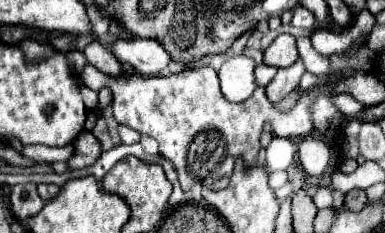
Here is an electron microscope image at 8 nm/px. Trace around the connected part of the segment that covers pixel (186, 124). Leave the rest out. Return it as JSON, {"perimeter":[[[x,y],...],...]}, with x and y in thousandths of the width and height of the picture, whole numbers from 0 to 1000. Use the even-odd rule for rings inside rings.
{"perimeter":[[[221,275],[205,318],[216,361],[236,386],[257,395],[262,378],[283,378],[294,395],[294,489],[299,515],[330,549],[345,549],[361,575],[382,575],[408,601],[413,652],[423,678],[444,687],[475,815],[491,815],[501,781],[522,781],[527,798],[579,807],[590,798],[590,747],[600,747],[610,678],[631,670],[631,687],[657,712],[668,687],[668,652],[678,635],[673,584],[683,567],[688,524],[704,524],[714,584],[797,584],[813,558],[808,515],[808,446],[823,412],[865,412],[865,386],[881,352],[896,352],[912,318],[860,326],[849,352],[829,361],[813,395],[797,395],[777,421],[777,438],[756,472],[725,472],[699,438],[688,378],[662,378],[662,395],[621,446],[584,429],[569,386],[564,309],[543,283],[527,292],[481,292],[444,326],[366,326],[356,309],[314,309],[304,326],[273,318],[236,275]],[[501,618],[501,738],[491,704],[491,635]]]}

